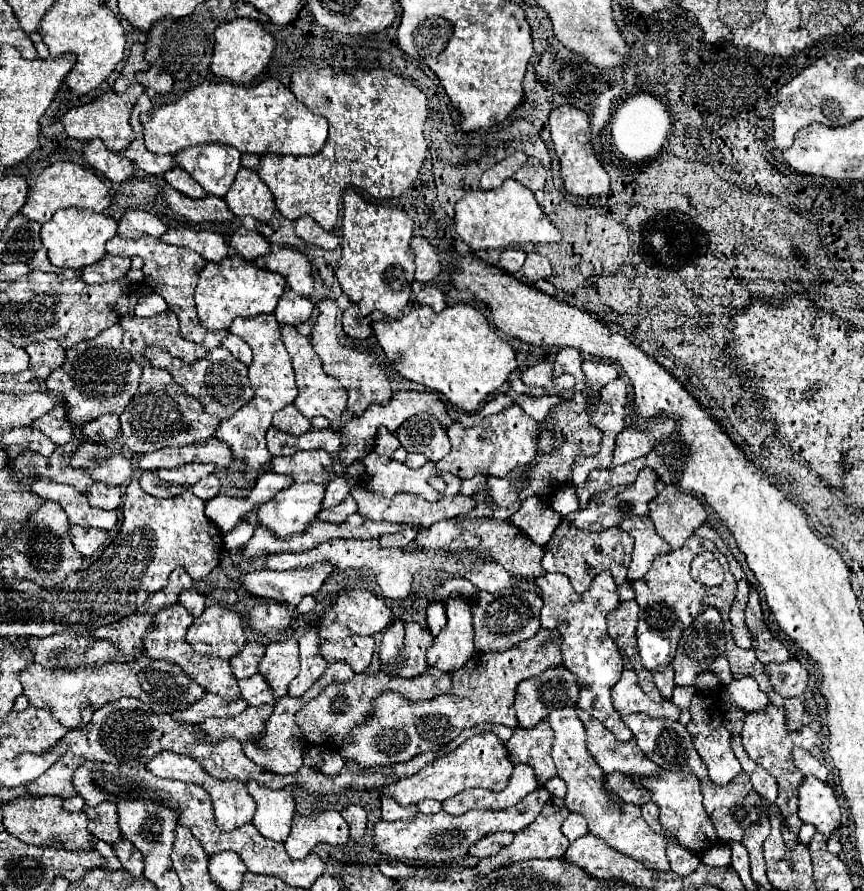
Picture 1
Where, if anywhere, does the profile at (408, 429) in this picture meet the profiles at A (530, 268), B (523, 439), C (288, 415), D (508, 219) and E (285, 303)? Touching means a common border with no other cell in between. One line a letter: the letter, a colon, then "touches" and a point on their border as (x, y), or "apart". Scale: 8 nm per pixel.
A: apart
B: touches (450, 446)
C: apart
D: apart
E: apart

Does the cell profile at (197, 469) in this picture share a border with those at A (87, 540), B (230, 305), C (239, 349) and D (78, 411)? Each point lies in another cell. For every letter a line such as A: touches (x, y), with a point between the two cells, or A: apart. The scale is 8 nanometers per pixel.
A: apart
B: apart
C: apart
D: apart

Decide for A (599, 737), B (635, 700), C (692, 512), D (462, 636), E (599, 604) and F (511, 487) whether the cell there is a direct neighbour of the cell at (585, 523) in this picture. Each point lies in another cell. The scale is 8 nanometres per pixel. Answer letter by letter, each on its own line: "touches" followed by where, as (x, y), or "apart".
A: apart
B: apart
C: touches (654, 497)
D: apart
E: apart
F: apart

